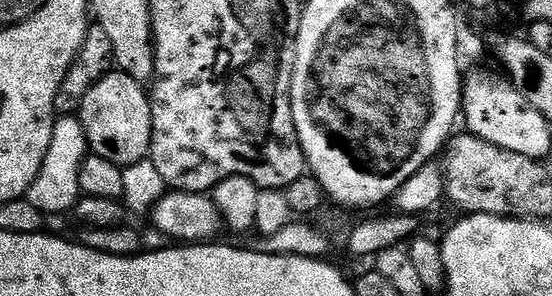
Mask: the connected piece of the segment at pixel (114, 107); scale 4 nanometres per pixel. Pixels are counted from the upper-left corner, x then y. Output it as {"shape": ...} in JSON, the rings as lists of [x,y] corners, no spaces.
{"shape":[[[119,69],[109,71],[92,86],[90,93],[86,93],[86,97],[80,102],[78,118],[84,126],[91,154],[106,157],[106,161],[114,161],[123,168],[149,158],[152,149],[152,101],[141,80],[130,77]]]}

